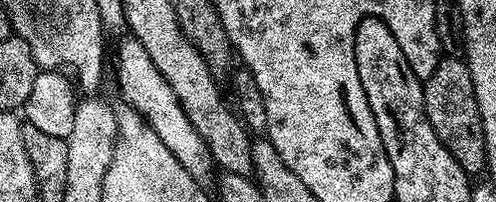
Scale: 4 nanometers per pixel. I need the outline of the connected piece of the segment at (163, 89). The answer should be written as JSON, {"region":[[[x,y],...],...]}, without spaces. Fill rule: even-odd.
{"region":[[[134,38],[127,39],[121,42],[120,49],[116,52],[116,80],[120,83],[121,94],[124,95],[121,96],[123,103],[129,104],[138,114],[142,114],[154,134],[158,134],[158,138],[166,142],[170,154],[174,154],[174,158],[178,158],[178,162],[186,166],[186,174],[190,174],[190,178],[194,178],[202,186],[207,185],[214,165],[206,142],[202,142],[202,134],[198,134],[198,130],[190,126],[190,118],[186,118],[186,110],[182,110],[170,82],[166,82],[158,66],[150,62],[150,54],[146,54],[142,42]]]}

